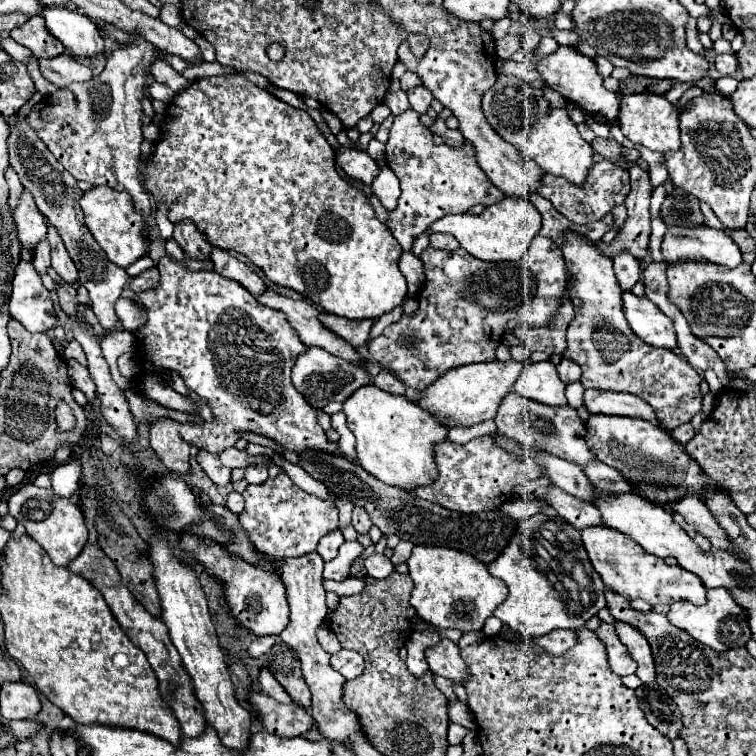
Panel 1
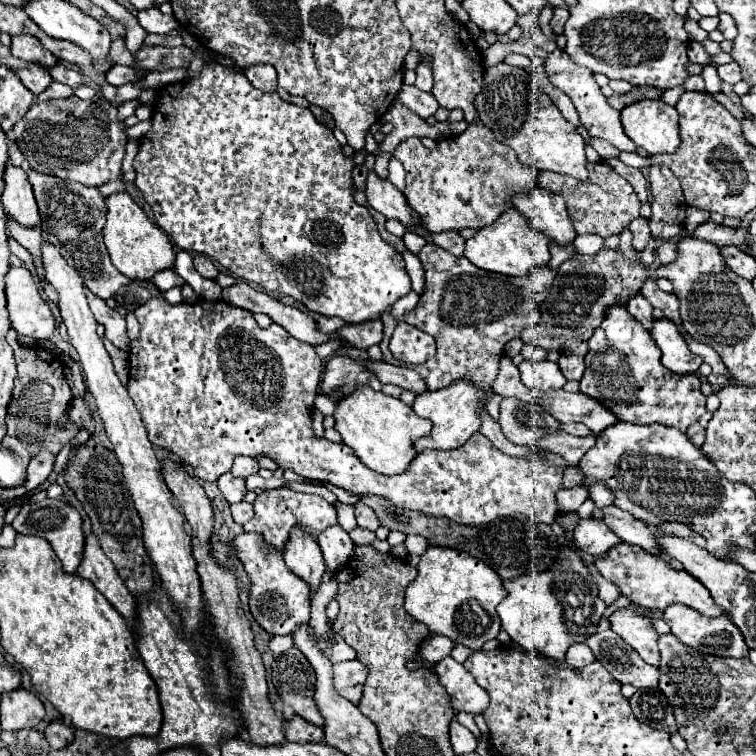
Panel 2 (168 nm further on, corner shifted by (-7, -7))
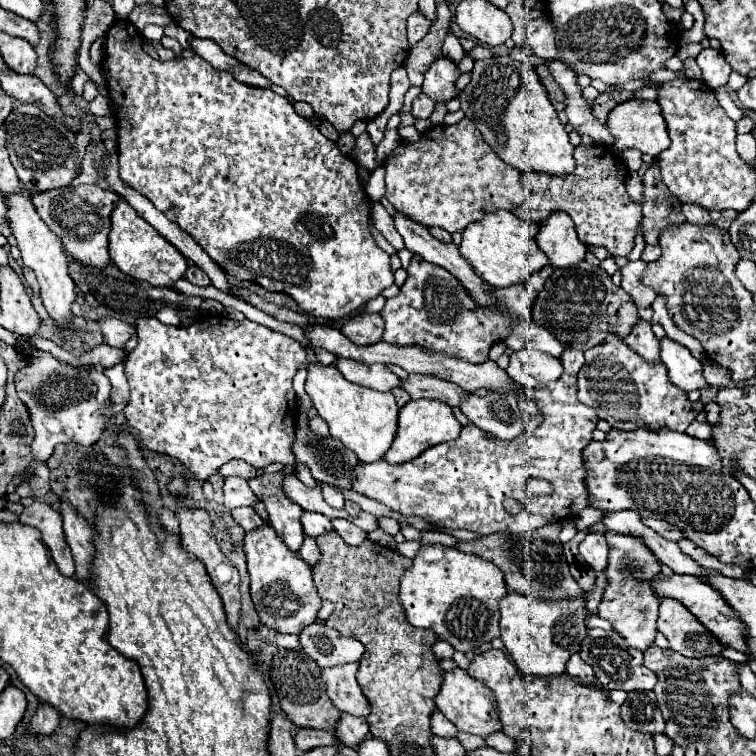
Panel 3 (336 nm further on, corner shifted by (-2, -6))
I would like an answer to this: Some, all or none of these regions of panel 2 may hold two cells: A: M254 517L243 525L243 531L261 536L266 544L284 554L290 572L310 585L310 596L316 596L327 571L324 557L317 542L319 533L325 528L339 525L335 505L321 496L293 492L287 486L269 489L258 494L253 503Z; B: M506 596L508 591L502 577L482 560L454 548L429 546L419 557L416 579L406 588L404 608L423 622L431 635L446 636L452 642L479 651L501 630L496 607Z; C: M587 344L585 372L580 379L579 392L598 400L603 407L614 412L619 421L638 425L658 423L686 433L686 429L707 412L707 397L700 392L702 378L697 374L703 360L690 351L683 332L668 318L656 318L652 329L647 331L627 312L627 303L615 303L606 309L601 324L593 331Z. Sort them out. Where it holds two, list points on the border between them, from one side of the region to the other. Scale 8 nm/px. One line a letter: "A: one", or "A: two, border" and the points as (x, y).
A: two, border (316, 539), (305, 530), (296, 526), (289, 534), (289, 538), (285, 543), (284, 553)
B: one
C: two, border (649, 331), (648, 333), (660, 353), (660, 361), (665, 367), (676, 374), (696, 374)

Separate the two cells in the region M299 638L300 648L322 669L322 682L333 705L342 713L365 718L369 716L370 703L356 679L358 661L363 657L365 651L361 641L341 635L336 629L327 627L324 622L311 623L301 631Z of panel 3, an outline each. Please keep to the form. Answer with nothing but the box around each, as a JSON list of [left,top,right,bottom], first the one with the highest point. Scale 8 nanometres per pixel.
[[299,622,365,670],[321,663,371,718]]

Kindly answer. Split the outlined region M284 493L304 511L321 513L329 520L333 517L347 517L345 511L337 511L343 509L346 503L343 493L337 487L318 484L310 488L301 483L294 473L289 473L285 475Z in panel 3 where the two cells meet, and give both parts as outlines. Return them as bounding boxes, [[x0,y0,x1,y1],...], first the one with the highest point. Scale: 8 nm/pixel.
[[284,473,347,520],[321,484,346,509]]

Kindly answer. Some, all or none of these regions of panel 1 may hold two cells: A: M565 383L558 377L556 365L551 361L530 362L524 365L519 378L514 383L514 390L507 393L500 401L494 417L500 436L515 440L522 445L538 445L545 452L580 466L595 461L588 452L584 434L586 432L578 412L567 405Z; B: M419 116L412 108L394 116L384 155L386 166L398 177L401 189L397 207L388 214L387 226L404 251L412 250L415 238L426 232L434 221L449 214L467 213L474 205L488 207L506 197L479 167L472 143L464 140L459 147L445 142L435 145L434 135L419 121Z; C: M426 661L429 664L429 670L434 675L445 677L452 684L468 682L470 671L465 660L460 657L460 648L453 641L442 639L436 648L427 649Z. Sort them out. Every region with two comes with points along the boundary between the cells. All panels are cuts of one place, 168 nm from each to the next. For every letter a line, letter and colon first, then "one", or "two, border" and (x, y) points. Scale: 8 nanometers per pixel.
A: two, border (514, 391), (544, 404), (566, 405)
B: one
C: one

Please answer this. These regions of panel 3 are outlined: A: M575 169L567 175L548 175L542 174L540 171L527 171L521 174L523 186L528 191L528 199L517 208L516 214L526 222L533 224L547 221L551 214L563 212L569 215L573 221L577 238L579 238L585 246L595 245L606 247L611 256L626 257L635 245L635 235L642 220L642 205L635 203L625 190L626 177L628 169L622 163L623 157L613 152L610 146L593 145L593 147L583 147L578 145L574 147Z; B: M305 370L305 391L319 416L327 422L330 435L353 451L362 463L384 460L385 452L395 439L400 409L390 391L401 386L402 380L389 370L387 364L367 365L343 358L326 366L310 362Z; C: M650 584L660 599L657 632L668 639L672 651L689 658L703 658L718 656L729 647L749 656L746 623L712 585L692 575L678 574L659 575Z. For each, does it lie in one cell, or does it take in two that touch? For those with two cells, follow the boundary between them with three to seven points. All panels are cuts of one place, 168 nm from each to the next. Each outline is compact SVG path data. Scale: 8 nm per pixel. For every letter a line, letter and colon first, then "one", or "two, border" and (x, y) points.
A: one
B: two, border (334, 364), (352, 382), (377, 391), (389, 392)
C: two, border (660, 600), (664, 597), (672, 597), (678, 600), (724, 647)

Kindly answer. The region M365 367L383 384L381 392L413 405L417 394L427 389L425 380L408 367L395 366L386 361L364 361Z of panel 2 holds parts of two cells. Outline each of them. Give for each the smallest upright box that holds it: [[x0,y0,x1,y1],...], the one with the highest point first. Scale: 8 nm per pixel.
[[364,361,427,395],[381,385,416,405]]

